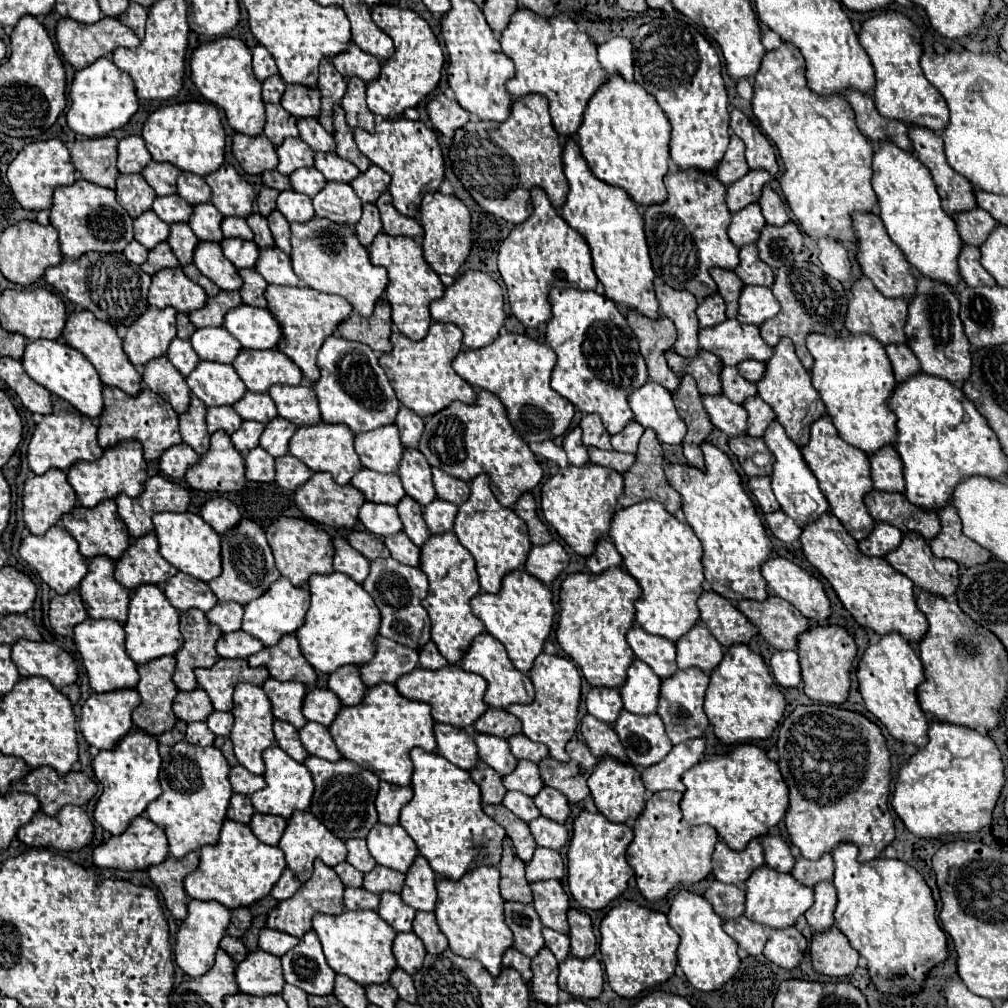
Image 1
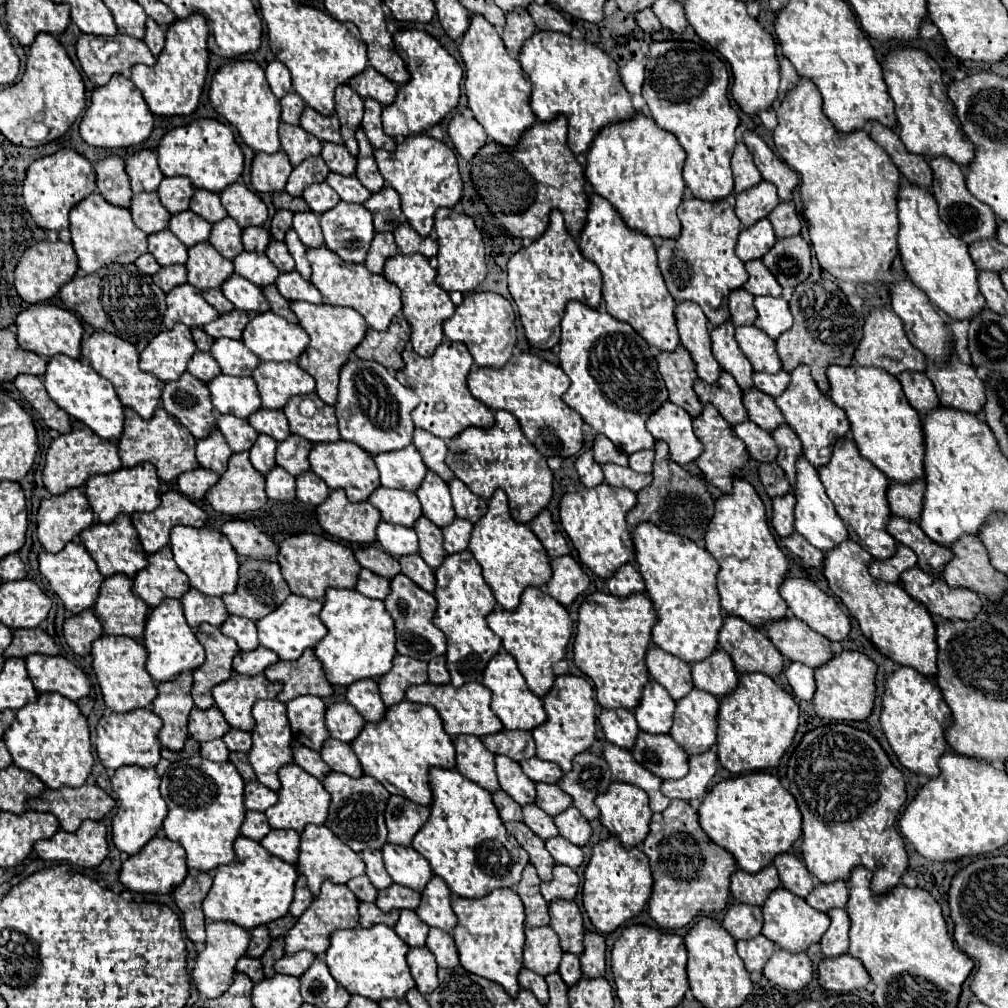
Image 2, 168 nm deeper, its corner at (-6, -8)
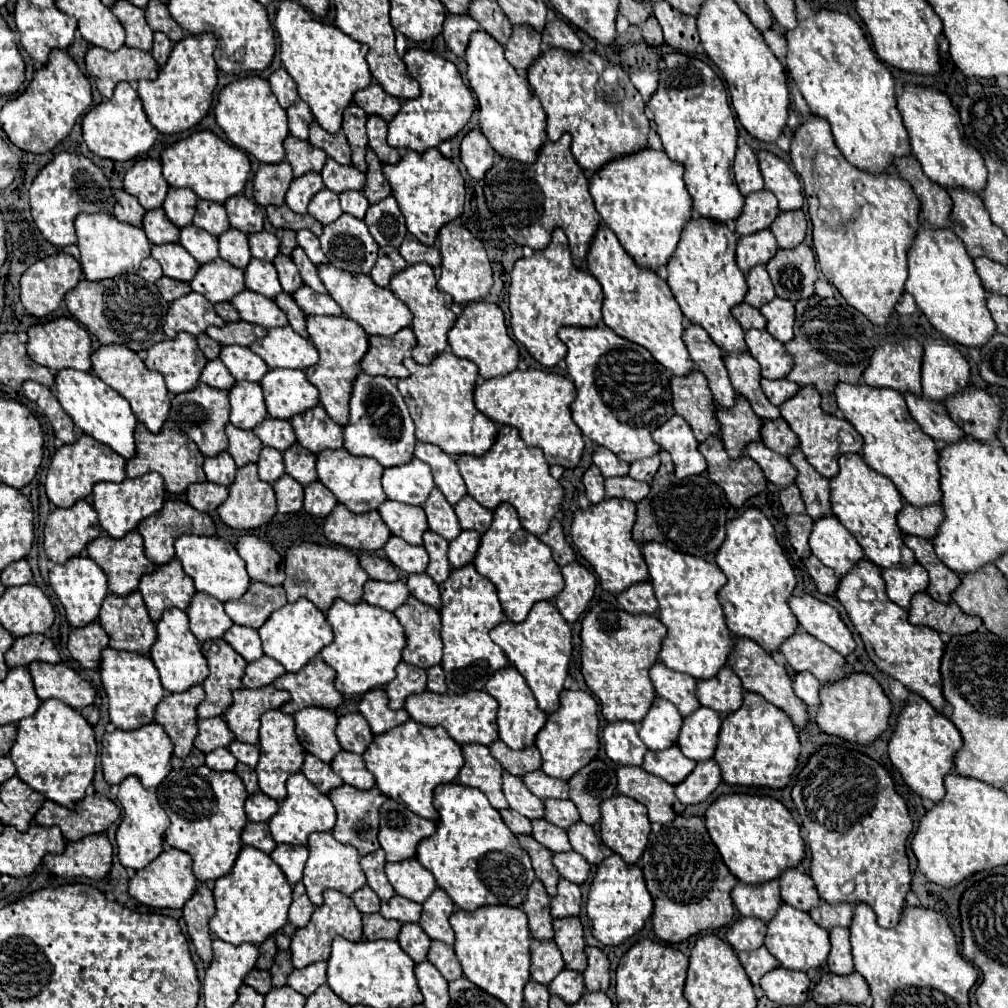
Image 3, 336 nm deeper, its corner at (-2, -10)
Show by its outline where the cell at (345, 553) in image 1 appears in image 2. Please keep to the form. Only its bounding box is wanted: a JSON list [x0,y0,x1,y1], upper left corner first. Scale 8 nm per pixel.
[356,570,390,600]

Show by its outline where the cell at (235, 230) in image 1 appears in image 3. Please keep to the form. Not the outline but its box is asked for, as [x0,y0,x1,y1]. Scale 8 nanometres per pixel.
[248,232,278,262]

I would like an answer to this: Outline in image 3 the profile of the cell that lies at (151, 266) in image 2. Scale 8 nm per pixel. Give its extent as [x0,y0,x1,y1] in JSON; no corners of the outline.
[138,256,162,282]

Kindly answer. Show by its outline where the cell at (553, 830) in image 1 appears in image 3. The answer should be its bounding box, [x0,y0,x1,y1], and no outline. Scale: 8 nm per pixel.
[552,850,590,884]

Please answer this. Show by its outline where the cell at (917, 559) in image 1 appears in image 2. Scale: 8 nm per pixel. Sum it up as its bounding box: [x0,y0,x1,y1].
[902,568,982,620]

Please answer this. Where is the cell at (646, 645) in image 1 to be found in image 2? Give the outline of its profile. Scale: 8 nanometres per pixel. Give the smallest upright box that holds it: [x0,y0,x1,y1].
[646,646,694,700]

